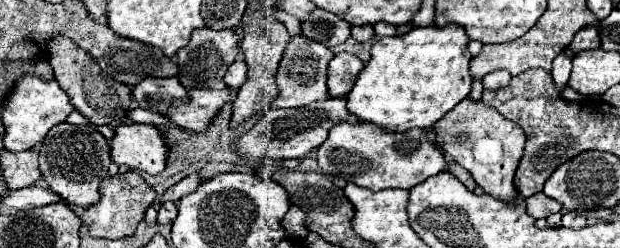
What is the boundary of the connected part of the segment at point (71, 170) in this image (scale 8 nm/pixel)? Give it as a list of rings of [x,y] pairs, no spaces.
[[[60,123],[52,127],[40,143],[40,173],[44,181],[66,203],[74,203],[84,209],[100,199],[98,187],[100,181],[108,177],[110,165],[110,145],[94,125]]]

